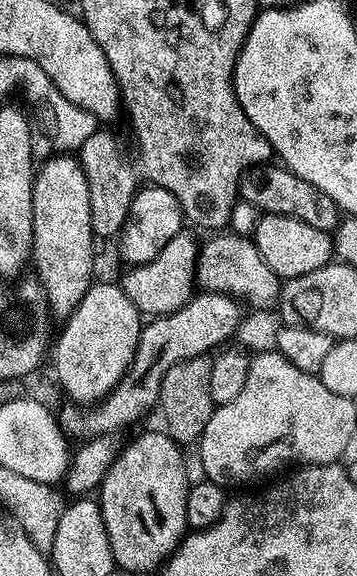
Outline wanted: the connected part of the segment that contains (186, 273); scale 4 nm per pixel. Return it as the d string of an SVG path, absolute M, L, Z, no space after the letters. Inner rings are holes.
M188 232L173 236L153 260L140 266L131 266L123 274L121 285L125 296L139 309L140 315L158 316L177 312L196 293L195 261L199 258L200 243Z

